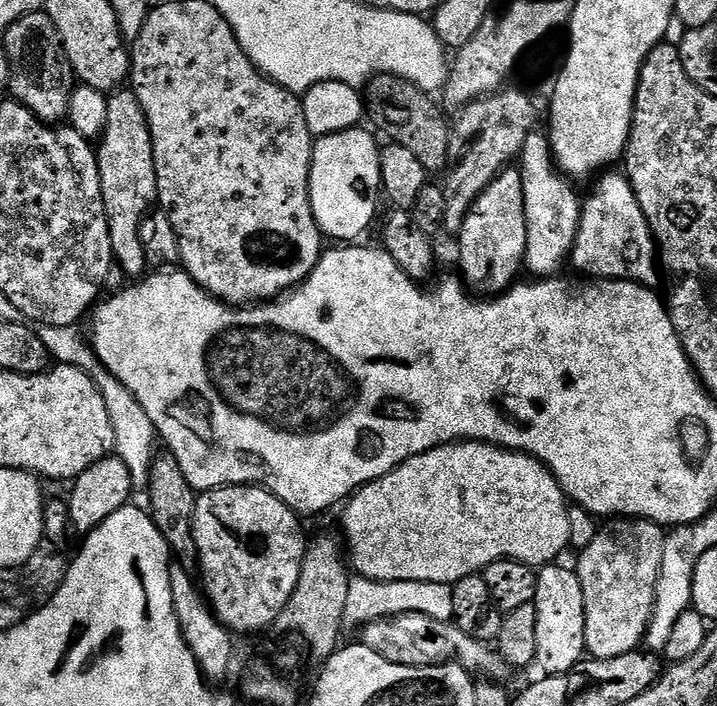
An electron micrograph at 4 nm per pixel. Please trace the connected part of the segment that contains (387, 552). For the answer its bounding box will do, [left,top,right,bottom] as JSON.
[342,440,570,585]

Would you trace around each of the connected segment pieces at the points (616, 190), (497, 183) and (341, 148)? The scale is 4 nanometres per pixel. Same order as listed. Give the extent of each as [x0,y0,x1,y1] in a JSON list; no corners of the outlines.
[[570,174,658,289],[458,166,526,298],[310,126,382,242]]

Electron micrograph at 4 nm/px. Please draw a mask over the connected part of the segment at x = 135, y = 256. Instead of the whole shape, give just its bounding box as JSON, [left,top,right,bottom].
[96,90,158,278]

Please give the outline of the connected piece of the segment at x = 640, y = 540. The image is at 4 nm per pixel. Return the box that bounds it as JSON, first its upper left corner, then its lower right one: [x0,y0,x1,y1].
[574,518,666,660]

